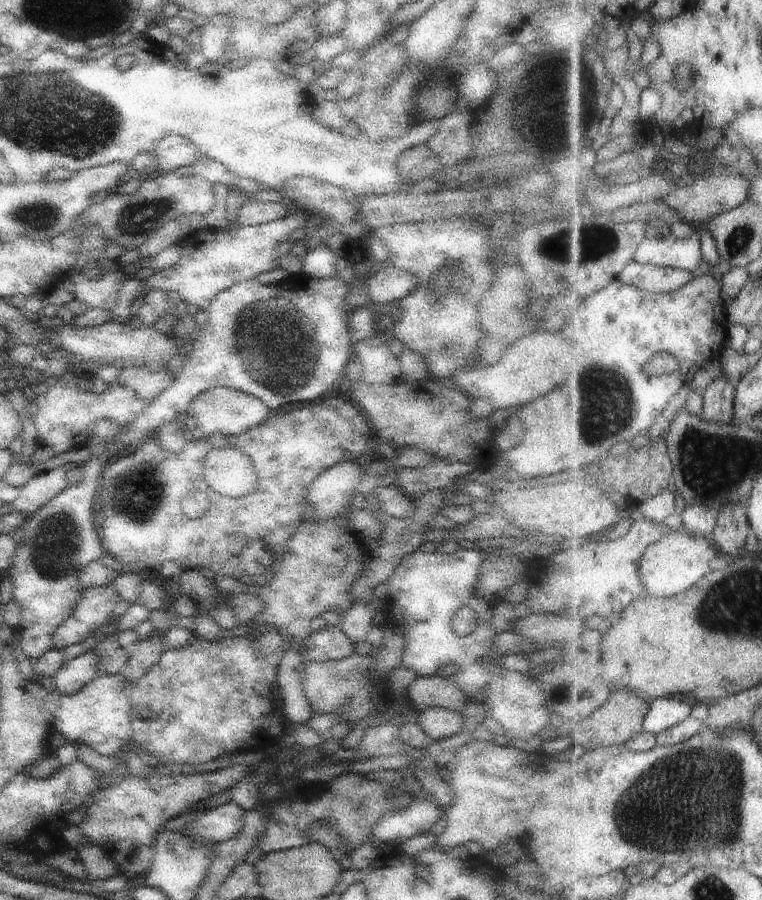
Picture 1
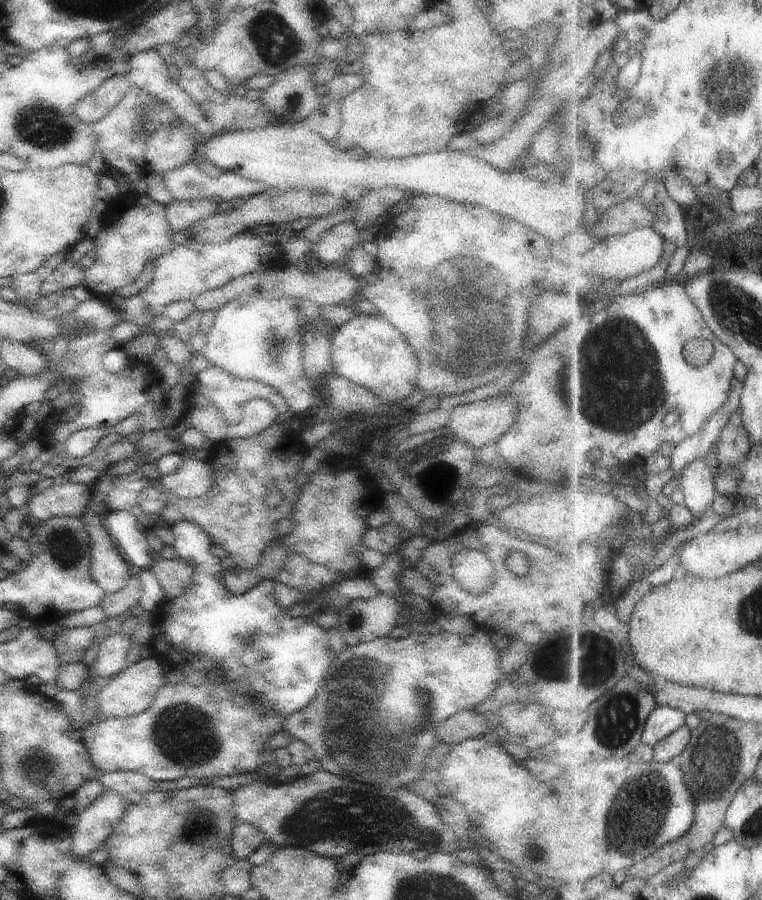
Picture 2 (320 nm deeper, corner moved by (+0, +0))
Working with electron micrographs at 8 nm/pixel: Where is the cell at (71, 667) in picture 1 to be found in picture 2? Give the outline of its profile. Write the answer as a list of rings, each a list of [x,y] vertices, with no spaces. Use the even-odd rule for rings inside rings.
[[[125,633],[111,634],[105,640],[95,656],[93,672],[99,678],[116,676],[129,664],[129,640]]]

